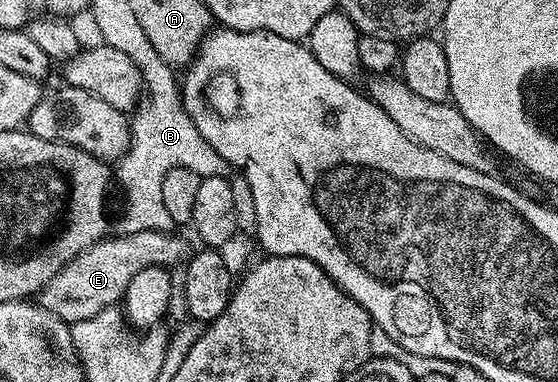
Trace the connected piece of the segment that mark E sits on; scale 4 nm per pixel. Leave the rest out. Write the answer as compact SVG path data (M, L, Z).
M169 231L135 232L130 235L114 234L83 249L39 293L39 306L47 313L55 313L65 323L87 321L102 309L118 306L125 298L127 285L143 269L152 267L176 268L190 258L189 243Z

